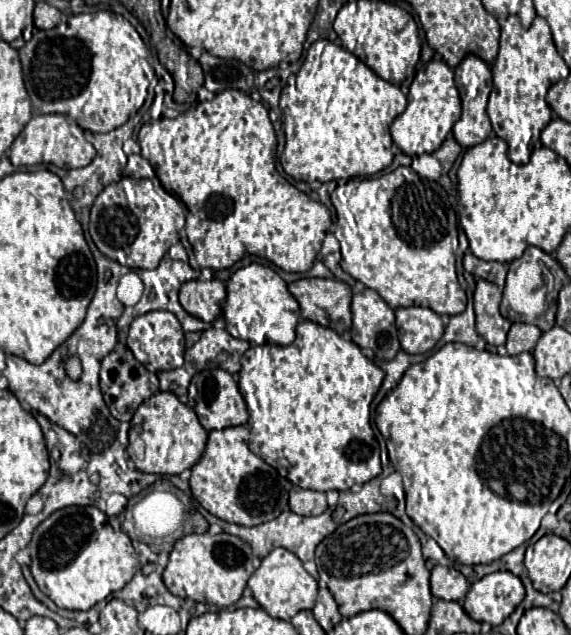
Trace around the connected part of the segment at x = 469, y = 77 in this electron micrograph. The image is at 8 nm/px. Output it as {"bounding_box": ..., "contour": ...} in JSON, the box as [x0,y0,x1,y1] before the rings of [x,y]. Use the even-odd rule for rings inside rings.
{"bounding_box":[453,54,493,148],"contour":[[[469,54],[457,68],[455,68],[455,84],[459,88],[459,96],[461,96],[461,104],[463,104],[463,114],[459,118],[459,122],[453,126],[453,136],[455,140],[463,146],[463,148],[471,148],[475,144],[481,144],[489,134],[491,134],[491,122],[489,116],[485,112],[487,108],[487,98],[493,86],[491,80],[491,68],[485,60],[481,60],[475,54]]]}

